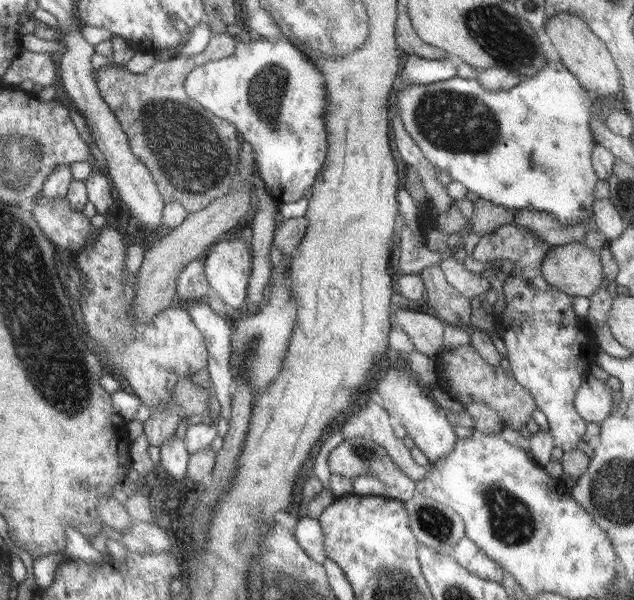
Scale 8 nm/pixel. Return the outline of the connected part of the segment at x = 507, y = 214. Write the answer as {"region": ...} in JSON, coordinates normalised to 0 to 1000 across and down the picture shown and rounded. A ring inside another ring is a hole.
{"region":[[[752,332],[748,338],[748,358],[741,362],[738,373],[744,375],[743,388],[756,393],[778,388],[779,382],[797,373],[809,373],[814,360],[814,348],[800,348],[765,335],[765,332]]]}

